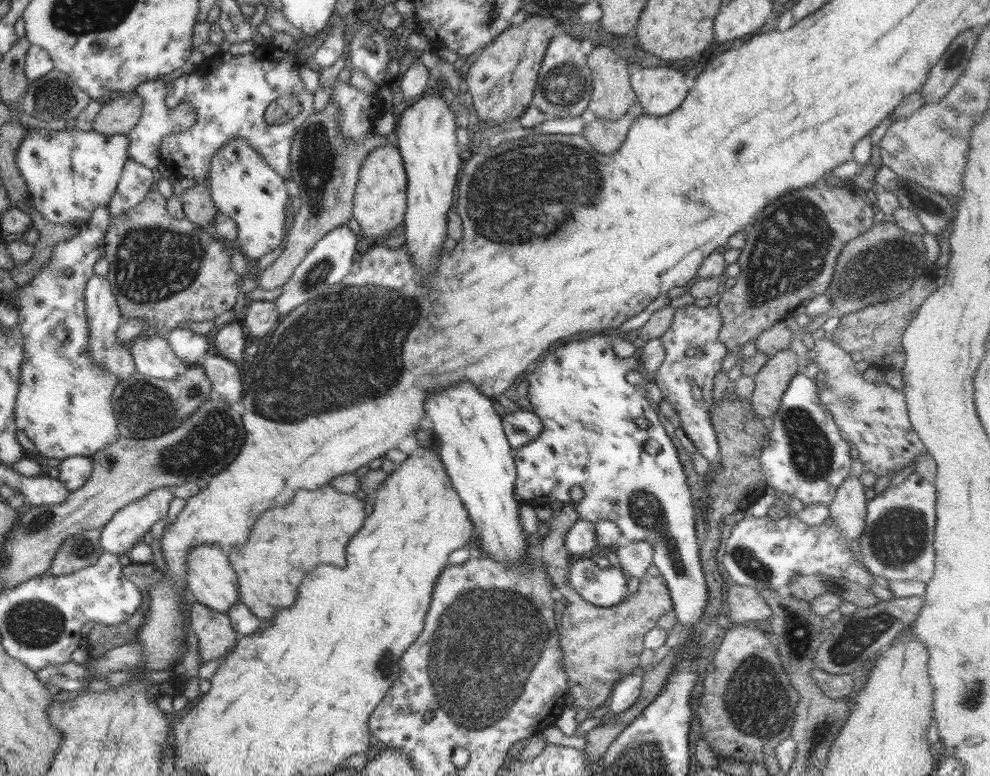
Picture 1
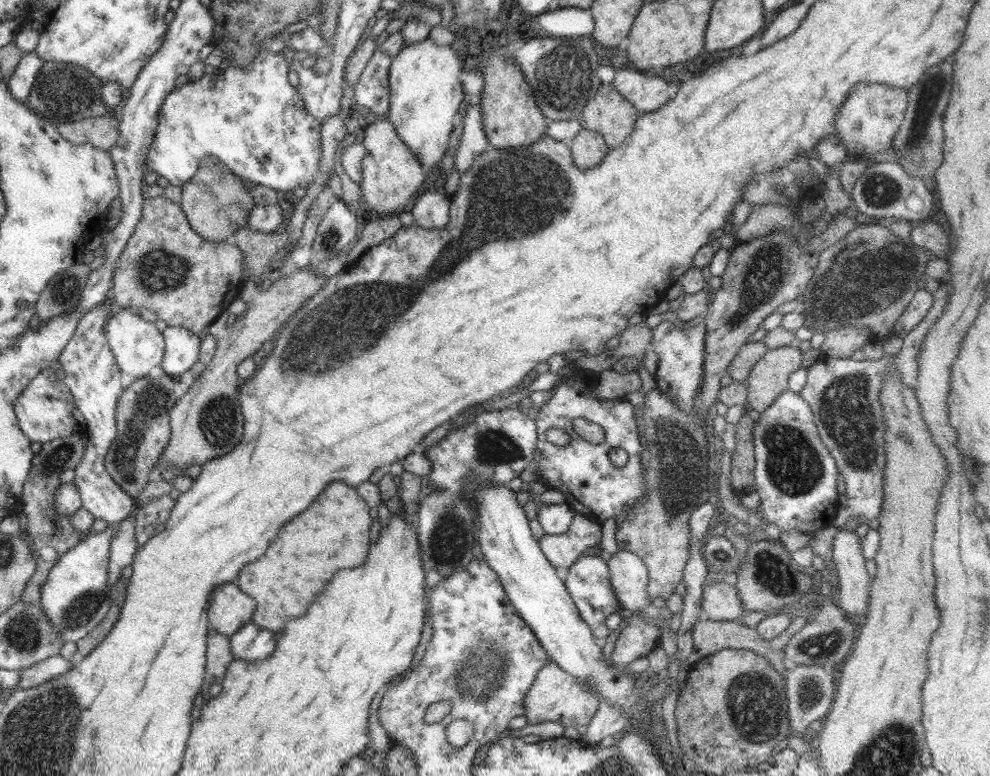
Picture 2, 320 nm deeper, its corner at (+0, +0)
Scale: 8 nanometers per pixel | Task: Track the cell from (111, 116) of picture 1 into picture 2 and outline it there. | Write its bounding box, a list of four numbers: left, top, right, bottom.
[57,115,120,151]

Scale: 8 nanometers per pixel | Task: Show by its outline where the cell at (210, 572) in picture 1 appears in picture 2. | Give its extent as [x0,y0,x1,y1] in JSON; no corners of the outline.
[207,582,256,637]

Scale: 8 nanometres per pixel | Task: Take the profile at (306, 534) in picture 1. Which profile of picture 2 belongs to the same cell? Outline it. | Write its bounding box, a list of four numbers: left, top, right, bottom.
[238,484,370,631]

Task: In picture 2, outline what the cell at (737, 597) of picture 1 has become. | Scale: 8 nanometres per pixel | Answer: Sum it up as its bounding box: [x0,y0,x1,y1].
[701,581,748,621]

